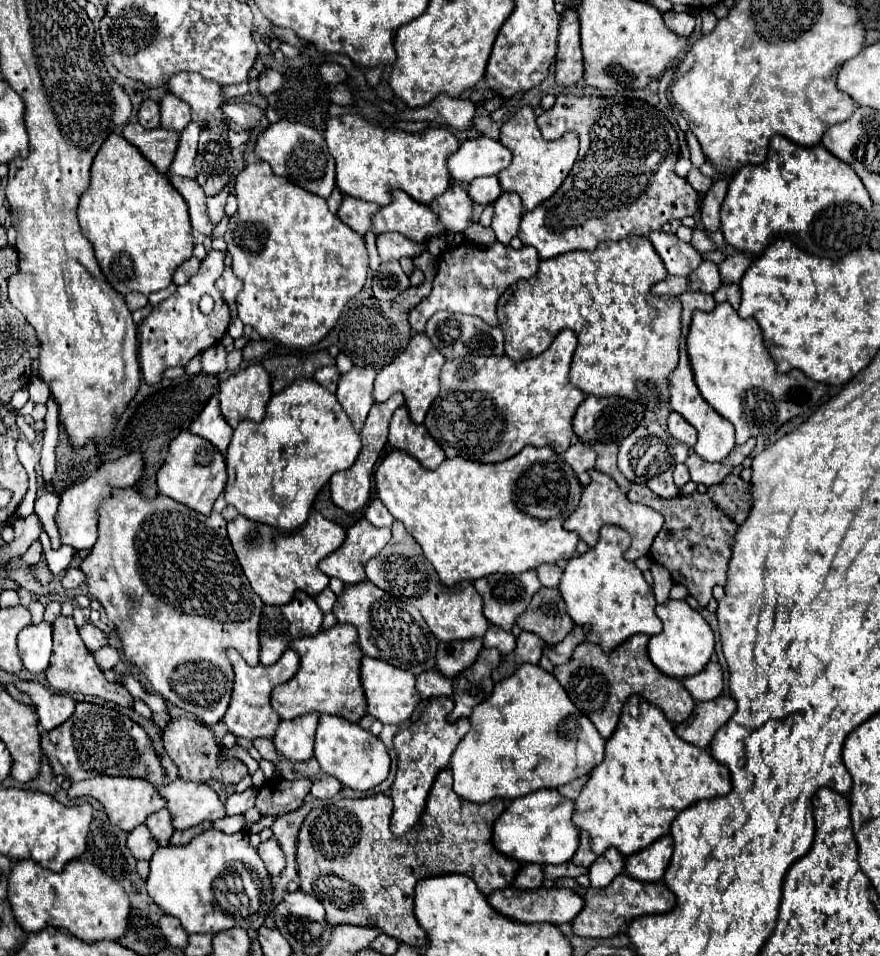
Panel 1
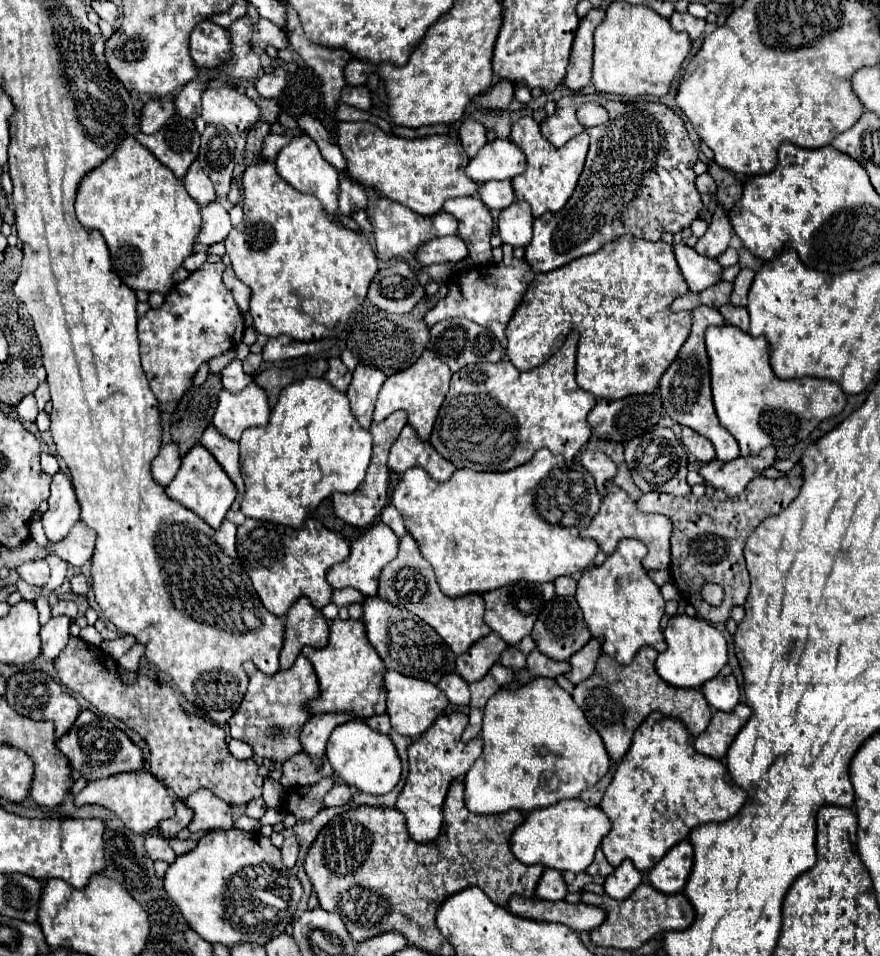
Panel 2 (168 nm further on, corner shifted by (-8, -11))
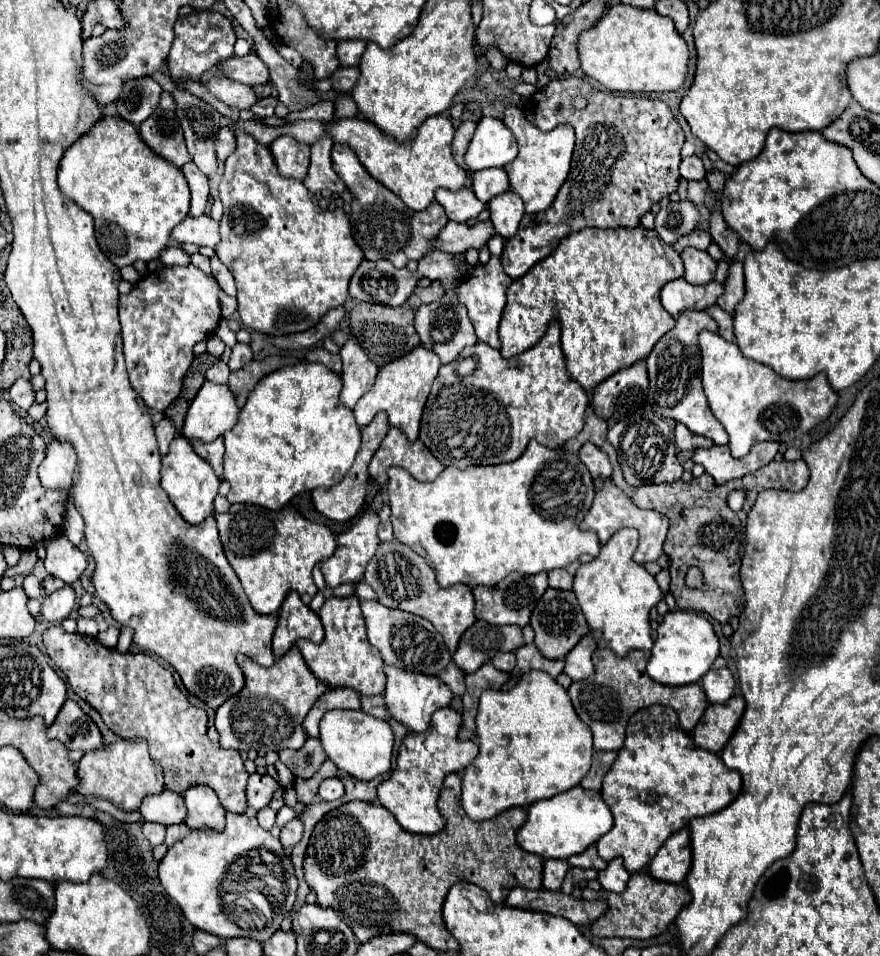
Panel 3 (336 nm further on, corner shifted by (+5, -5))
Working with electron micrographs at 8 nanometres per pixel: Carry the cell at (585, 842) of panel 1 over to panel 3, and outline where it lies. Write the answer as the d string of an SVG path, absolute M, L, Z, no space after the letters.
M595 846L587 848L587 850L581 852L581 854L569 856L567 862L569 862L571 866L579 866L579 868L595 868L595 870L603 870L603 868L607 868L607 862L599 858Z

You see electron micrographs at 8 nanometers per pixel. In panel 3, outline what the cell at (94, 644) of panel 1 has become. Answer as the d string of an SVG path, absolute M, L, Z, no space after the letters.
M111 626L111 628L107 628L105 632L99 632L99 634L97 634L97 640L99 640L103 646L107 646L107 648L115 648L115 646L117 646L117 638L119 638L119 628L115 628L115 626Z

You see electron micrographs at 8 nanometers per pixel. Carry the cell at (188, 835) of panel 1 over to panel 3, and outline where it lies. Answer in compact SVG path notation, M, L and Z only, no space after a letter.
M173 824L173 826L167 826L167 838L165 838L165 844L167 846L173 846L177 840L181 840L185 834L189 832L187 824Z

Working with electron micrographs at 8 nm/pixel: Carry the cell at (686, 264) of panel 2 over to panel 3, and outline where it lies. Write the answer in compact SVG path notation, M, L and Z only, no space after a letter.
M687 248L685 252L681 252L681 258L685 262L685 280L689 284L707 284L713 280L715 270L717 270L717 262L703 250L695 250L695 248Z

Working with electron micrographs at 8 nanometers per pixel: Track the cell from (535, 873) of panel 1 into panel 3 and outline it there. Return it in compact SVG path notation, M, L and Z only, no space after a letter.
M545 860L543 888L547 888L547 890L559 890L569 868L571 866L569 866L567 860Z

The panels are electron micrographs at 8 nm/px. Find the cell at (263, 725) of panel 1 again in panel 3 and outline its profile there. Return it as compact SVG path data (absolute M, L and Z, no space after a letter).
M291 646L291 650L269 668L257 664L247 656L237 656L237 662L245 672L245 688L239 692L239 698L261 700L265 704L279 706L239 706L227 702L219 706L215 714L215 728L219 732L221 748L233 748L239 752L249 752L251 748L255 748L257 752L279 752L283 748L299 750L307 740L303 720L317 698L329 686L323 684L323 680L315 678L297 646Z

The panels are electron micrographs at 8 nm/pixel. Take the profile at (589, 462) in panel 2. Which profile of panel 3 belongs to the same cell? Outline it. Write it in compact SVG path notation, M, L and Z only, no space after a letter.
M591 442L583 444L583 448L579 450L579 458L581 458L583 464L587 466L587 470L591 472L597 488L601 488L603 478L609 478L609 476L613 474L613 468L611 468L611 462L609 462L607 454L601 452L601 450L599 450L595 444L591 444Z

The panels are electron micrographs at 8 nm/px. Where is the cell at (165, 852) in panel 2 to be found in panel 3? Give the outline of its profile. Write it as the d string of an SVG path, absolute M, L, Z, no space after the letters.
M145 822L143 824L143 834L151 842L151 846L163 844L163 840L165 840L165 826L163 824L153 824L153 822Z

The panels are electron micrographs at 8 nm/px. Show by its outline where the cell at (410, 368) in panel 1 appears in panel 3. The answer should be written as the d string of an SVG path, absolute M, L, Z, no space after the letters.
M419 346L415 350L411 350L407 356L385 364L379 374L375 384L371 386L371 390L355 404L353 412L357 418L359 426L367 426L373 416L383 410L387 412L389 418L389 426L395 426L399 430L405 432L405 436L415 442L419 436L419 422L421 422L421 412L423 412L423 404L427 402L427 396L431 392L431 384L437 378L437 370L439 370L441 362L435 356L435 352Z

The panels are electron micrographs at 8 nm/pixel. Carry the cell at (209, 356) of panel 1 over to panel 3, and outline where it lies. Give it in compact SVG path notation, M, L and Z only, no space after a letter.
M217 360L209 370L207 370L207 380L209 382L215 382L215 384L227 384L227 378L229 378L229 366L223 362L223 360Z

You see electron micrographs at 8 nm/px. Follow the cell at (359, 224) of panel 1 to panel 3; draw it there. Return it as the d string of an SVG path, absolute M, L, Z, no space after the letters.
M329 134L321 136L319 140L315 140L311 144L311 164L307 170L307 176L303 180L303 184L311 190L311 192L319 192L319 190L331 190L341 194L345 190L343 180L337 176L337 172L331 166L331 148L333 142Z

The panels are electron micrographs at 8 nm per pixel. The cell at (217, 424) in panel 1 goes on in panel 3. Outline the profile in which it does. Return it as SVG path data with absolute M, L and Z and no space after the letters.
M217 438L213 442L191 442L191 444L195 452L211 464L215 474L223 478L223 438Z

